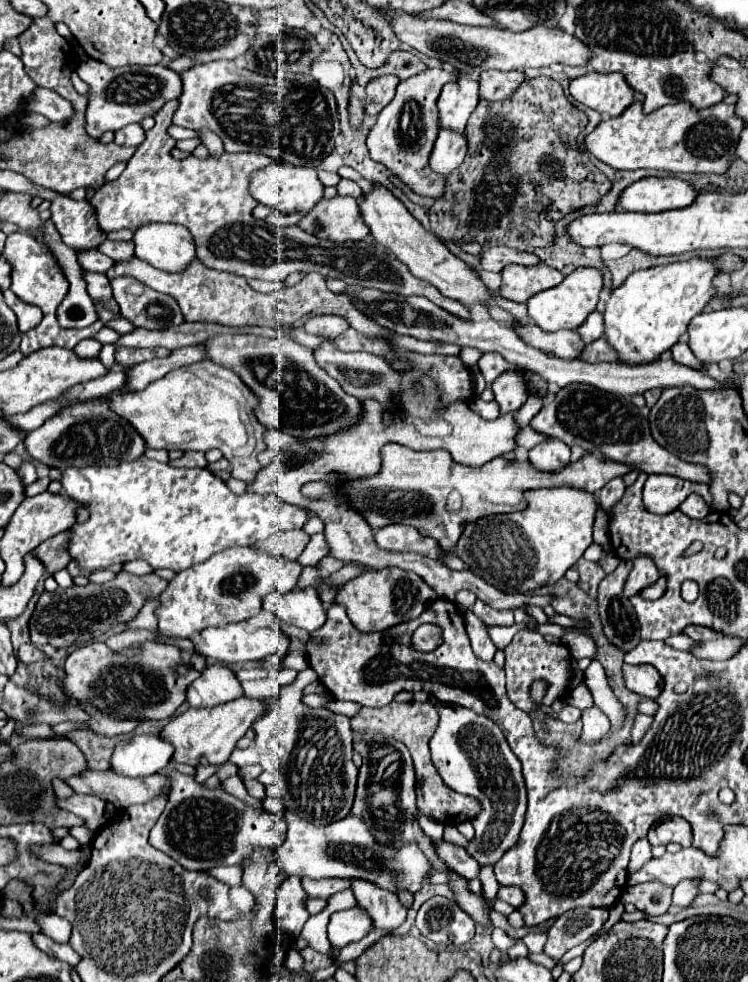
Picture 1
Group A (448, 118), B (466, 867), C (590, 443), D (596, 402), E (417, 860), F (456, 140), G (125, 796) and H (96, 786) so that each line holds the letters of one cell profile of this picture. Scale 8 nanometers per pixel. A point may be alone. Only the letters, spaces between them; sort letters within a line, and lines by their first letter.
A
B
C D
E
F
G H

